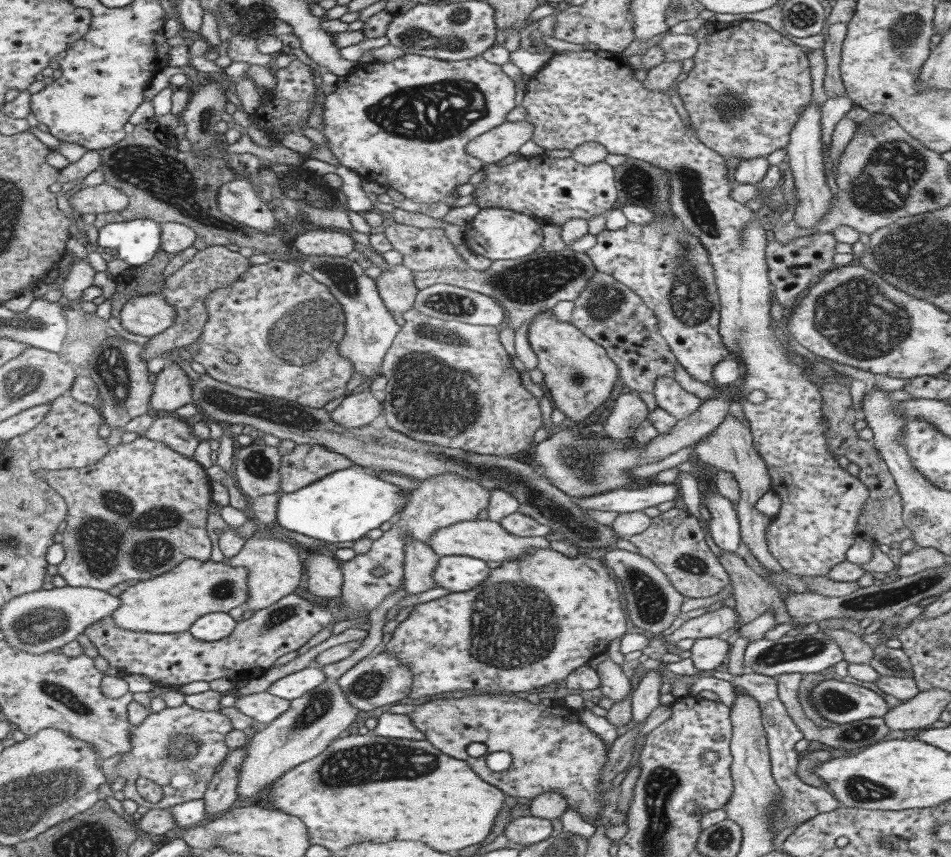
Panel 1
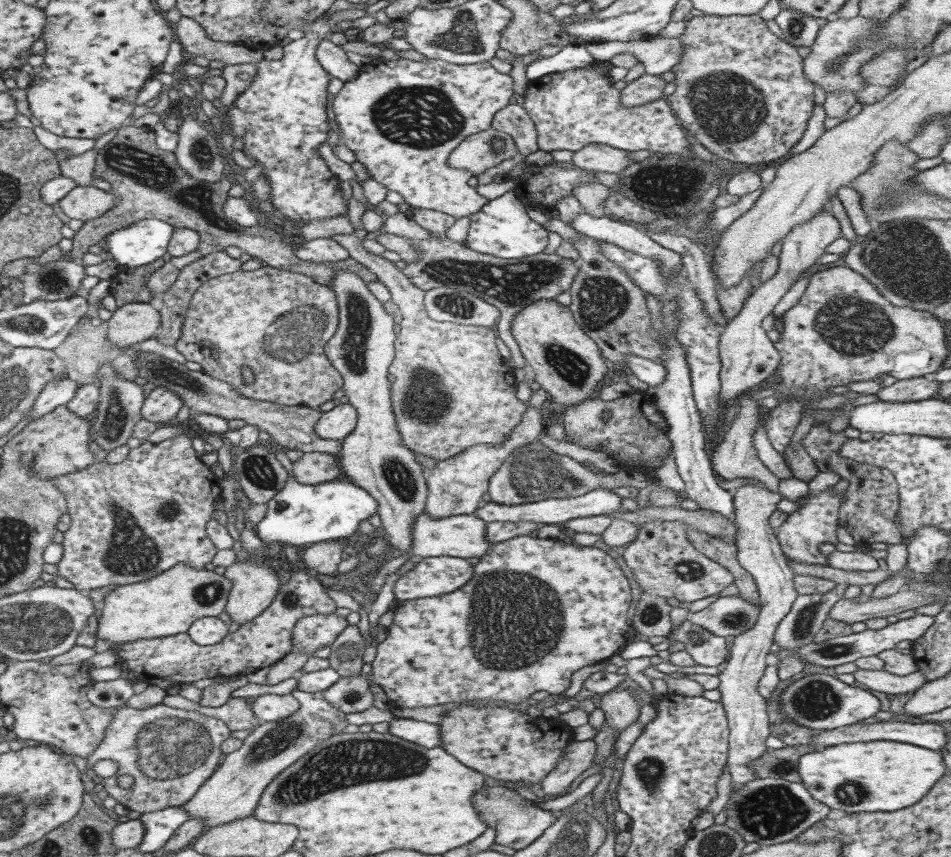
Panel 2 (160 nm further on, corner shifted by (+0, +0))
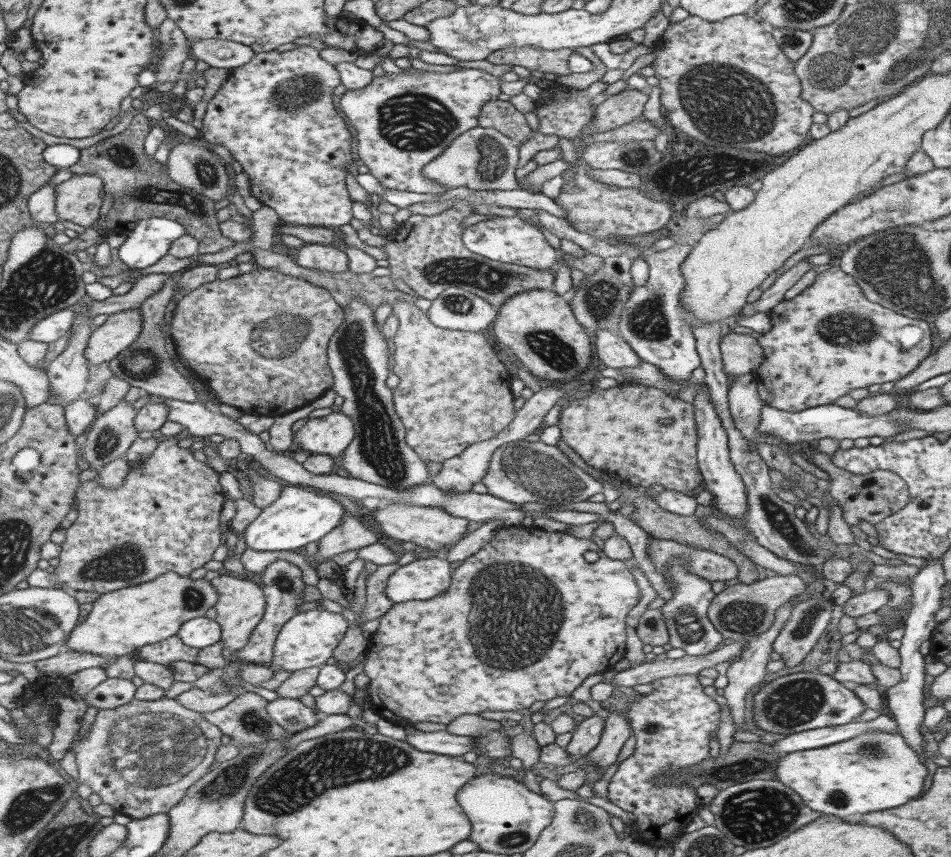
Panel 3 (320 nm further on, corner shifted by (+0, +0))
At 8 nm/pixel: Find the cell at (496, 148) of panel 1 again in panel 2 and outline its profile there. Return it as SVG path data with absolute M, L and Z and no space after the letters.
M489 127L460 140L447 157L447 167L469 171L476 178L486 169L515 156L516 152L508 134Z

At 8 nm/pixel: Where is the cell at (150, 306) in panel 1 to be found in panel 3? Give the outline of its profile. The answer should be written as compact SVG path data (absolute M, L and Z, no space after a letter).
M130 309L107 316L107 320L90 332L83 349L83 356L89 364L107 362L127 348L141 330L141 312Z

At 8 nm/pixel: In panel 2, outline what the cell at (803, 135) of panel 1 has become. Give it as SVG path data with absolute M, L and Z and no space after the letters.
M827 203L815 214L814 218L794 226L782 241L775 274L755 288L754 292L743 301L743 308L737 312L737 316L721 329L718 338L718 353L721 363L718 379L720 380L719 396L722 410L732 404L742 392L751 386L756 386L761 380L765 380L773 374L779 364L780 356L759 324L772 312L775 304L793 283L801 276L810 273L810 269L816 266L825 247L840 236L838 222L833 217L830 205Z

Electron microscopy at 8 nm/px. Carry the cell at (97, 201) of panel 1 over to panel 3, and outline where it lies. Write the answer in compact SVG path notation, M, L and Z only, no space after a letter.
M75 174L54 188L54 213L57 219L87 227L99 218L103 184L93 174Z

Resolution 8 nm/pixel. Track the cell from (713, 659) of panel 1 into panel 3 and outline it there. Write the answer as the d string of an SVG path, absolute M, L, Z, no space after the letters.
M673 558L666 566L670 566L669 573L675 583L675 592L668 600L663 600L657 607L663 615L663 620L668 632L668 644L674 649L678 648L685 651L689 656L707 656L711 654L723 637L715 630L709 622L706 612L710 600L714 598L710 583L699 576L687 574L683 566L683 558Z

